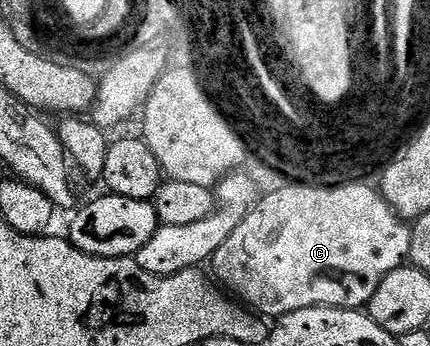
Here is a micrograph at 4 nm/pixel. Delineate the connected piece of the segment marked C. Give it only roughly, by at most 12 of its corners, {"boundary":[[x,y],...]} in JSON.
{"boundary":[[284,185],[212,255],[264,317],[367,308],[411,226],[375,186]]}

